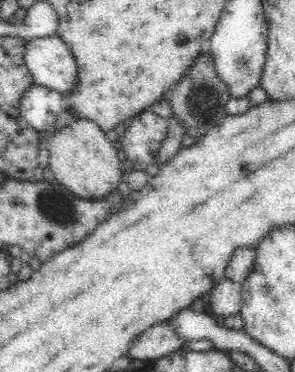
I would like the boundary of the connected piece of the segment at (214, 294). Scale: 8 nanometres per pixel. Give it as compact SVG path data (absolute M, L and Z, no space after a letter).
M224 277L211 289L211 301L207 310L217 318L238 313L242 305L242 290L241 284Z

